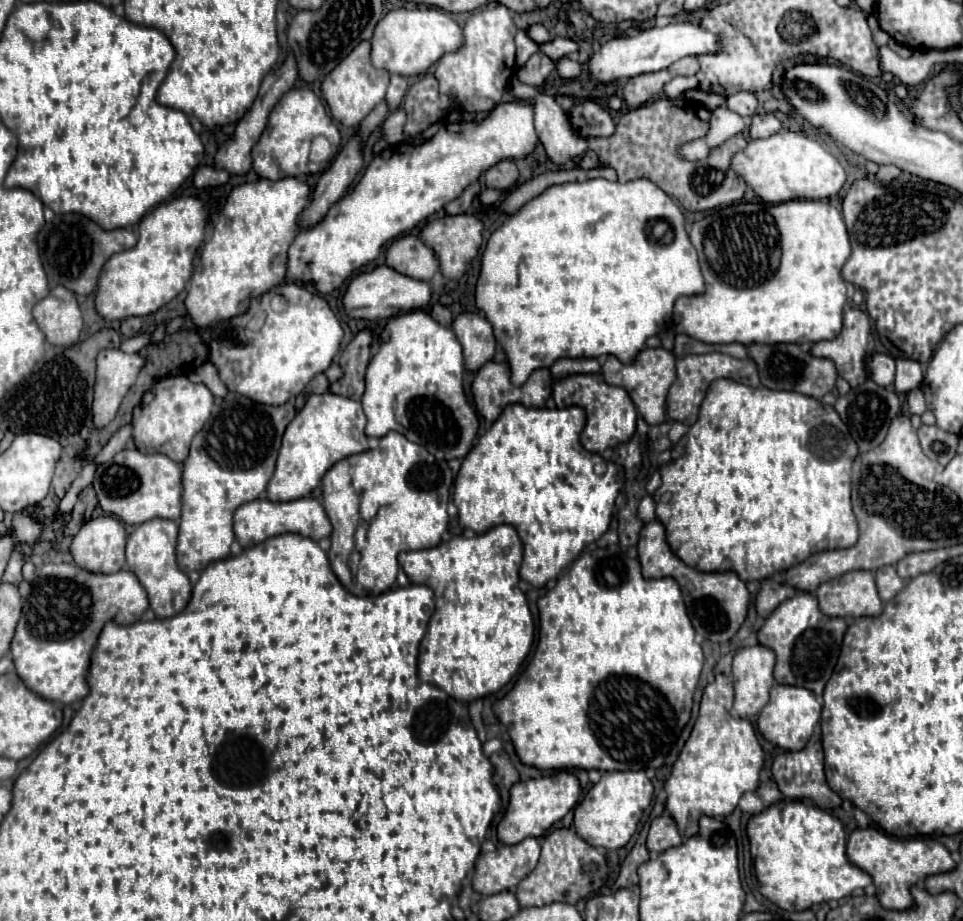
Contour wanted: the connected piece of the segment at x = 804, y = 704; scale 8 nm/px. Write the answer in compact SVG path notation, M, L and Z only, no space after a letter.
M775 684L771 688L769 704L759 714L759 732L765 736L765 740L769 740L771 744L779 748L799 750L811 738L811 732L815 724L819 722L819 716L821 716L821 702L811 690L801 688L801 686Z

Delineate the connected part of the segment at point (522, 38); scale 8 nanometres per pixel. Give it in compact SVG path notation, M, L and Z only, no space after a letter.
M519 30L515 36L515 44L517 44L517 64L525 64L529 60L531 54L537 52L537 44L525 34L525 30Z

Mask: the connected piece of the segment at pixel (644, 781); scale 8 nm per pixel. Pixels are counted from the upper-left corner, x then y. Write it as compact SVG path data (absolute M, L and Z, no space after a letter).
M643 770L637 772L603 772L603 778L585 794L583 802L575 808L575 830L583 840L595 848L617 850L623 848L637 830L637 824L651 804L653 784Z

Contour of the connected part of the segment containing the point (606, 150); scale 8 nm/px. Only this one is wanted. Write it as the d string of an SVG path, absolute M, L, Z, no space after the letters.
M659 98L651 104L639 106L623 114L615 134L609 138L591 138L589 148L595 150L595 154L599 156L601 168L613 168L617 172L619 182L647 176L649 180L655 180L655 184L659 184L663 192L677 198L685 210L703 212L721 206L731 206L733 202L741 200L749 190L745 178L731 170L733 156L747 146L743 134L737 134L723 146L715 148L715 152L711 152L707 160L685 162L677 158L677 148L683 142L691 142L697 136L707 134L707 122L709 110L695 102L685 98Z

